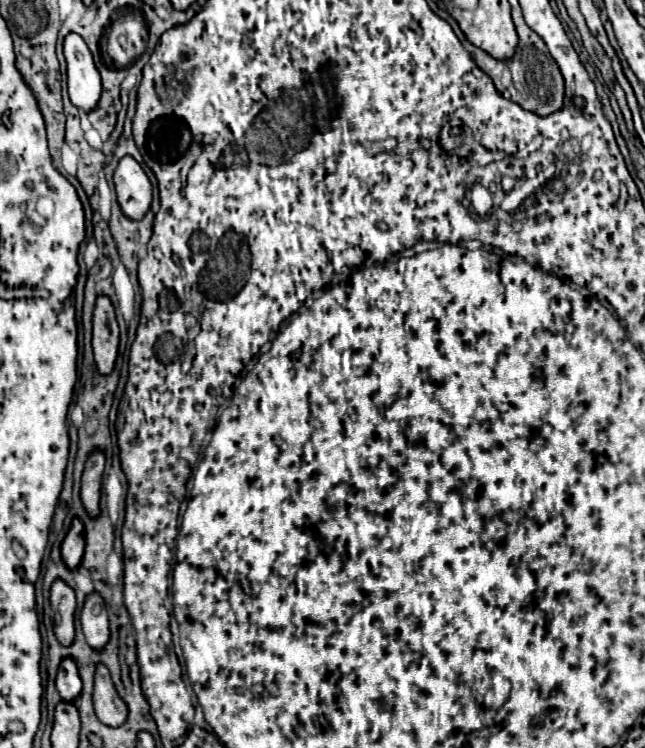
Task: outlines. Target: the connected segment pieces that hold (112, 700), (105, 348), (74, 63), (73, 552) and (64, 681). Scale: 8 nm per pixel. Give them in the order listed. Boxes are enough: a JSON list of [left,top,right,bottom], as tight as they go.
[[94,662,126,726],[92,296,118,374],[64,32,102,112],[62,518,84,568],[56,658,82,702]]

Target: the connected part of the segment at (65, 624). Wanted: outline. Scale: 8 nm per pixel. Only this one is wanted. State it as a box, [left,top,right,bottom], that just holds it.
[50,578,76,646]

